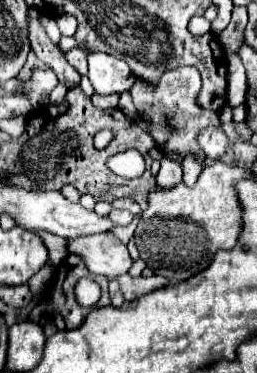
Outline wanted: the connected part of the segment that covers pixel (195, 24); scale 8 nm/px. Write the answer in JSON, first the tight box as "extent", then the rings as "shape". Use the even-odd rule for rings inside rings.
{"extent":[188,16,211,36],"shape":[[[194,16],[189,21],[188,29],[195,36],[202,36],[210,32],[211,23],[209,21],[200,21],[199,16]]]}

